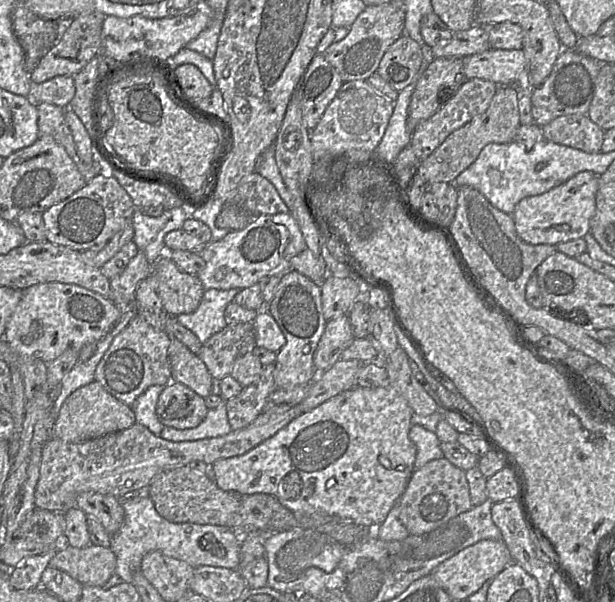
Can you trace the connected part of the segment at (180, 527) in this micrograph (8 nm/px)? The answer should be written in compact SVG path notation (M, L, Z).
M145 491L121 498L120 503L124 509L124 522L120 529L111 535L110 549L116 557L115 574L125 583L133 583L134 576L141 571L143 558L153 551L159 551L168 557L184 561L194 568L212 566L238 570L241 562L242 536L236 531L217 525L169 522L158 514L153 501Z

